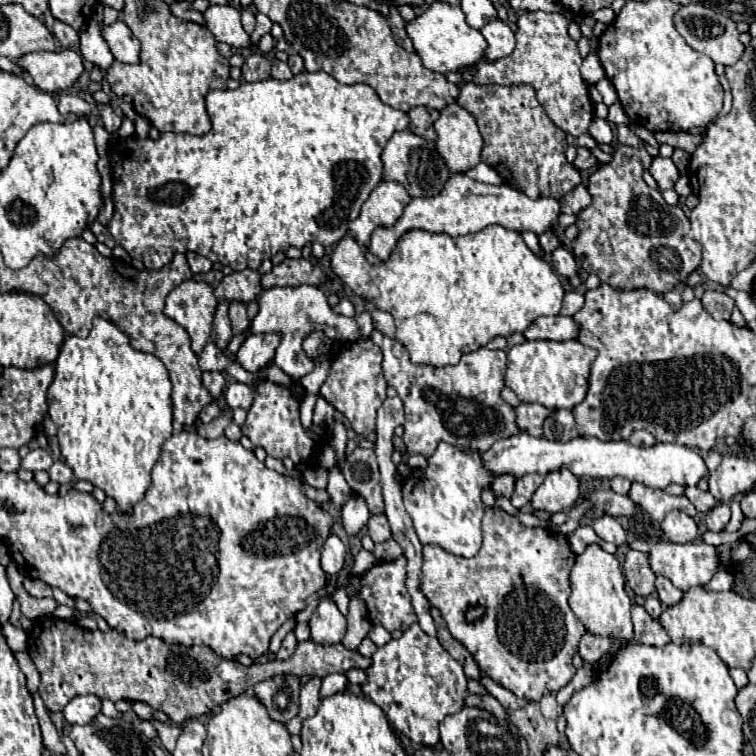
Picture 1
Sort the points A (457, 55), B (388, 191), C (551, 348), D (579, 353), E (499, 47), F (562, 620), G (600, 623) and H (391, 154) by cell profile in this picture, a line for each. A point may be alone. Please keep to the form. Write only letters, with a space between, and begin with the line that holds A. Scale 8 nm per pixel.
A
B
C D
E
F
G
H

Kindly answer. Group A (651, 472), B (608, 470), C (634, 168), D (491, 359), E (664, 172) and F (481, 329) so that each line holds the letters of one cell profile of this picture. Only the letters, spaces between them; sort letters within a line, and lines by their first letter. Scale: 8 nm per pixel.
A B
C
D
E
F

